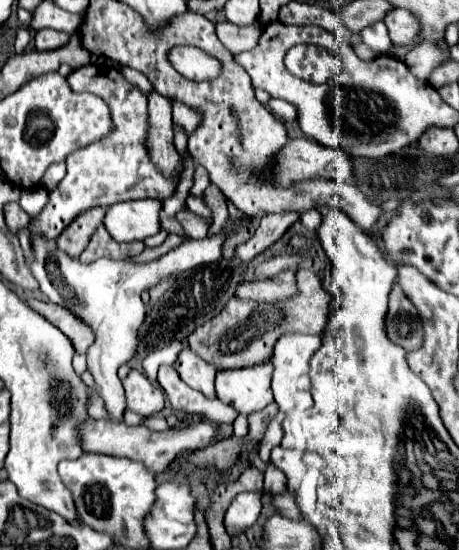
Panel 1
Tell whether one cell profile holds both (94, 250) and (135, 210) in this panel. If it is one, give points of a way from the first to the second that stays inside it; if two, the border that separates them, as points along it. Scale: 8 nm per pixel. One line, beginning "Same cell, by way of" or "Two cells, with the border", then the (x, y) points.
Two cells, with the border (103, 224), (114, 241), (126, 243), (131, 243), (132, 241), (143, 242)

